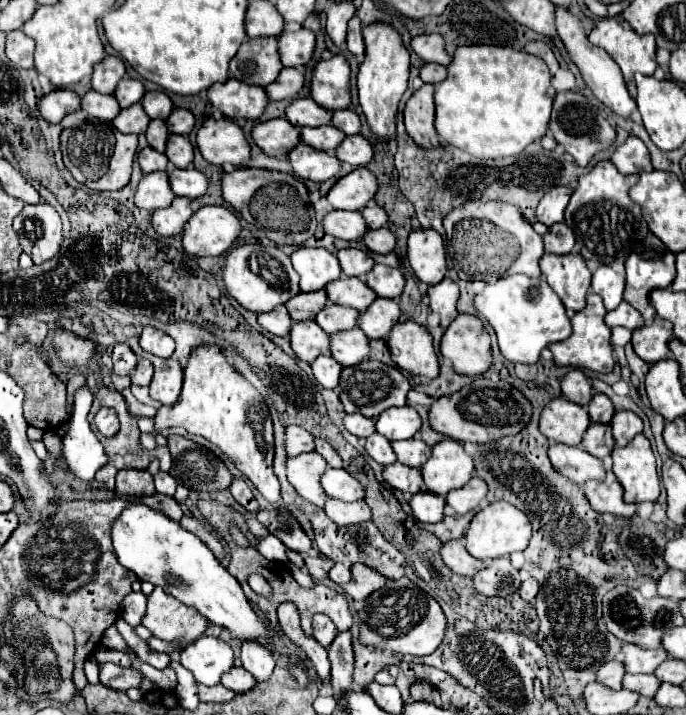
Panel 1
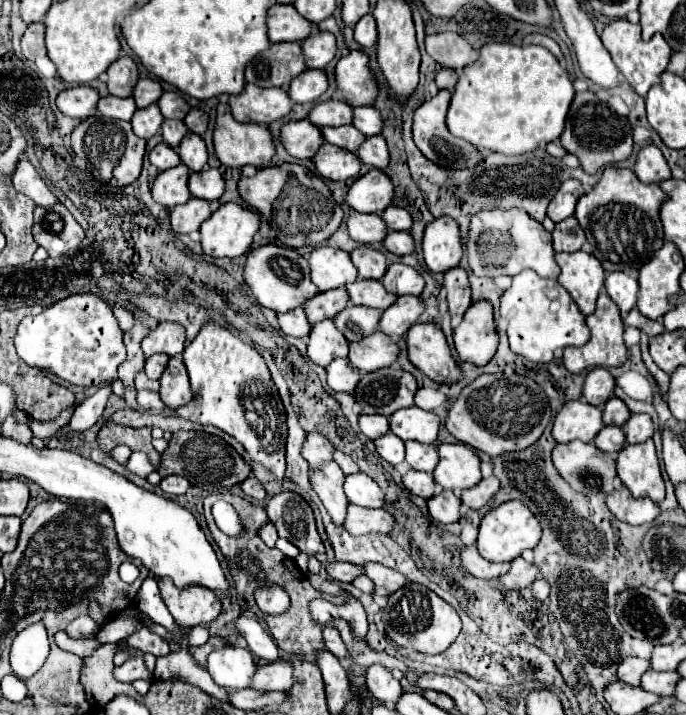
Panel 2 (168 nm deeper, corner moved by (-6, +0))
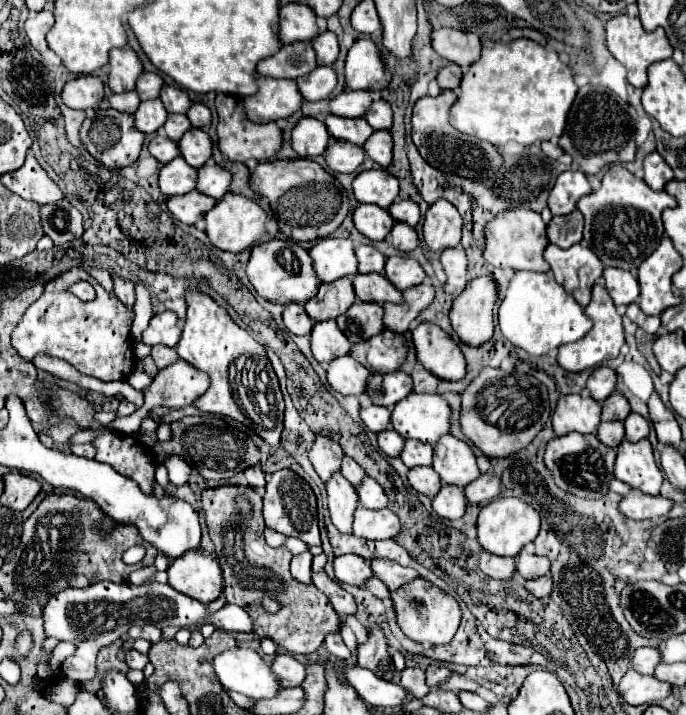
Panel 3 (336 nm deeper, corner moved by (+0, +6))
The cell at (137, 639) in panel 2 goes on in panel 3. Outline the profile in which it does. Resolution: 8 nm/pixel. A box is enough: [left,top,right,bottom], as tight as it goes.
[128,625,162,643]

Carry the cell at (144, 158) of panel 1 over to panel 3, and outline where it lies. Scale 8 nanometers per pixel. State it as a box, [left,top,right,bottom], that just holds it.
[148,133,180,165]

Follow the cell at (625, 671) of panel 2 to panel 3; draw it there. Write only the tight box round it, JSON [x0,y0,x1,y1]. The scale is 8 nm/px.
[632,647,660,675]

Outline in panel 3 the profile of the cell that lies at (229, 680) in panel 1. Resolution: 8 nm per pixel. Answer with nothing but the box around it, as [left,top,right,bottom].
[272,655,306,687]

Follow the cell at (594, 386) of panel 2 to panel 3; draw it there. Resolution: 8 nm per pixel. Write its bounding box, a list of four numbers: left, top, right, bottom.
[586,365,618,403]

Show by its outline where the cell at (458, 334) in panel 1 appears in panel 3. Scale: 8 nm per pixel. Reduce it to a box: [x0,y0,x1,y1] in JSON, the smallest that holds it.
[450,277,496,347]

